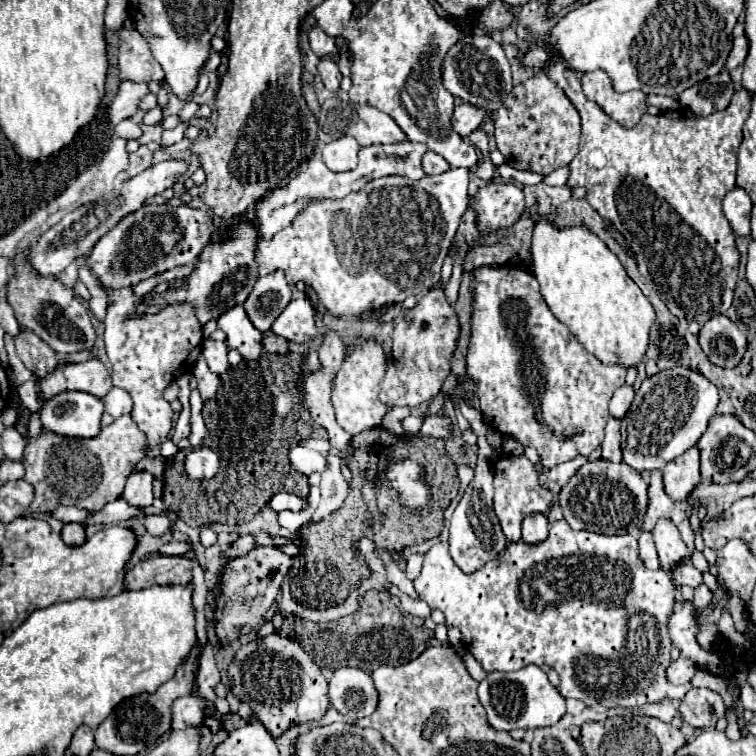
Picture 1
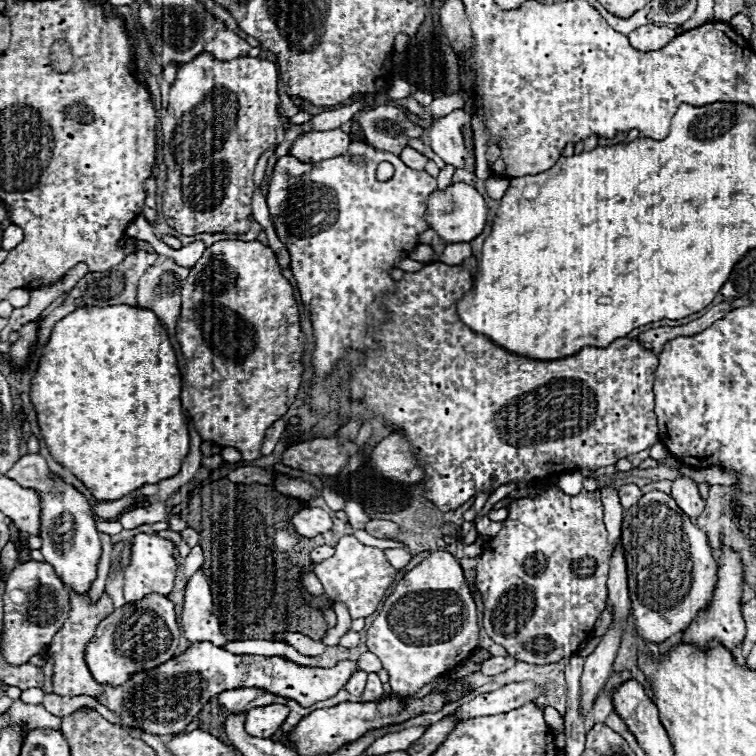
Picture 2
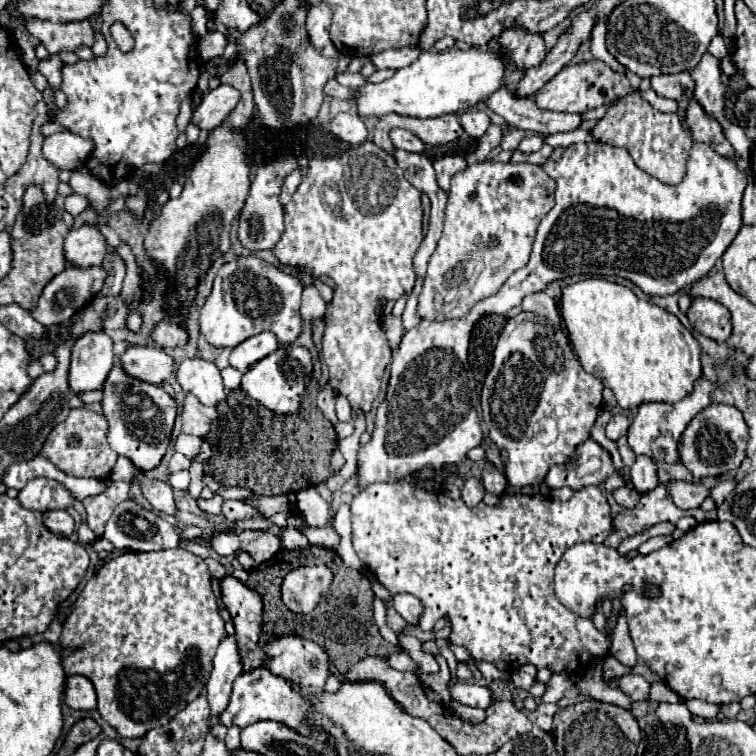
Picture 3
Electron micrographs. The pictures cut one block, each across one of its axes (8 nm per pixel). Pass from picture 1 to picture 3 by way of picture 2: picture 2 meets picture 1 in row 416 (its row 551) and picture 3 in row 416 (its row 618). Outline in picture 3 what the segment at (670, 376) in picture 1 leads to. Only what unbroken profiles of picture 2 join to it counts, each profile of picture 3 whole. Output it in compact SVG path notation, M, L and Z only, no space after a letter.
M702 378L696 382L696 388L690 396L682 398L676 404L664 404L664 402L648 402L638 408L638 414L634 416L630 428L628 428L628 444L636 454L648 454L656 462L678 462L678 440L688 422L706 406L710 406L710 392L712 382Z

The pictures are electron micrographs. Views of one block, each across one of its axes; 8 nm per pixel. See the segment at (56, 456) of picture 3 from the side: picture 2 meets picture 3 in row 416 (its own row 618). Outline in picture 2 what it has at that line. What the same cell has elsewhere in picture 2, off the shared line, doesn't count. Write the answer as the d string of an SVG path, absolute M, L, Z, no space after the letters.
M68 588L68 596L70 596L68 620L54 634L54 638L52 638L52 642L46 650L46 654L52 658L52 664L54 664L54 668L52 668L52 688L54 688L54 694L58 694L58 696L82 696L82 694L98 696L98 694L102 694L102 686L92 678L92 674L86 666L86 660L84 660L84 650L86 650L86 644L94 638L96 626L108 614L112 614L114 604L112 604L112 598L106 592L102 592L102 596L94 604L90 602L88 592L78 594L78 592Z

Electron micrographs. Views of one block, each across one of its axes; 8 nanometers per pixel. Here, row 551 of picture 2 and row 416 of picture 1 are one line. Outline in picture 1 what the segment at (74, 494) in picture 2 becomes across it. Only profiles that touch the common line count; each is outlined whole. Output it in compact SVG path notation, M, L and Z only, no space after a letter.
M62 392L50 398L40 412L42 426L68 438L96 438L104 404L86 392Z

